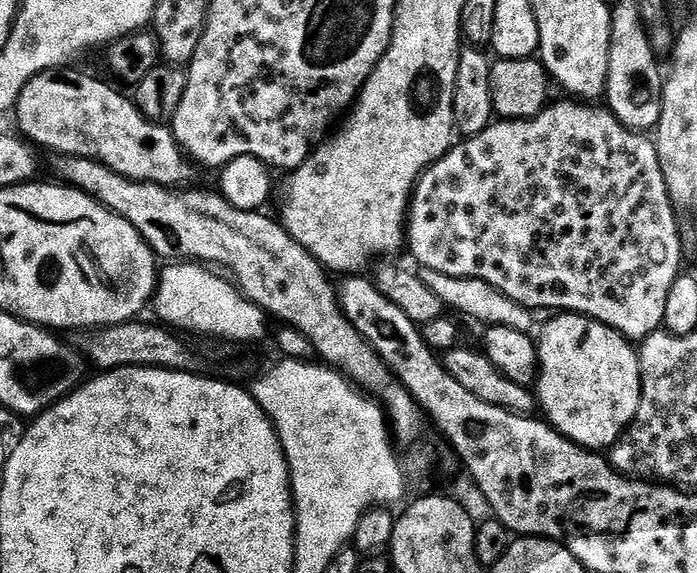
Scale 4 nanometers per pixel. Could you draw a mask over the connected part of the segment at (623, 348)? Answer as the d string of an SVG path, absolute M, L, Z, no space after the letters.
M576 313L553 316L536 340L540 362L534 386L537 403L547 422L573 443L597 452L611 449L632 423L641 401L639 353L613 325Z

